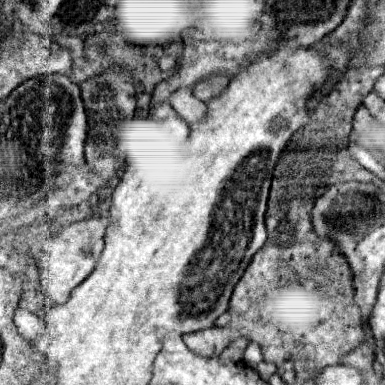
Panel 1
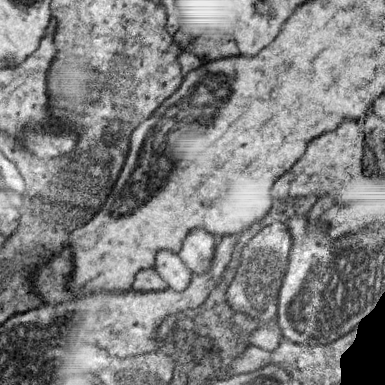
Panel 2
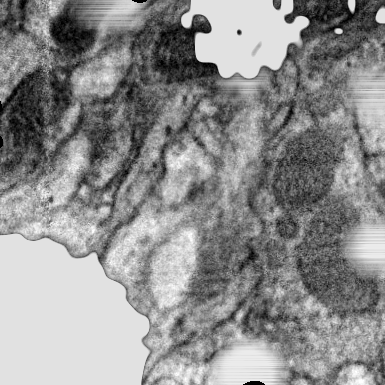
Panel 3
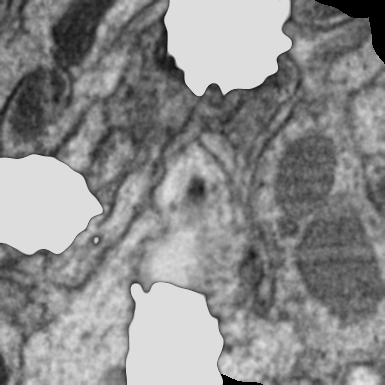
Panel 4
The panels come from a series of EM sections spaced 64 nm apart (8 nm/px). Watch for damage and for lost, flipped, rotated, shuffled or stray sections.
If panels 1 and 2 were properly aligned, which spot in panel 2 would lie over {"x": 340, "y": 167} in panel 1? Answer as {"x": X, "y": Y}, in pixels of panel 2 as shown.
{"x": 43, "y": 180}

